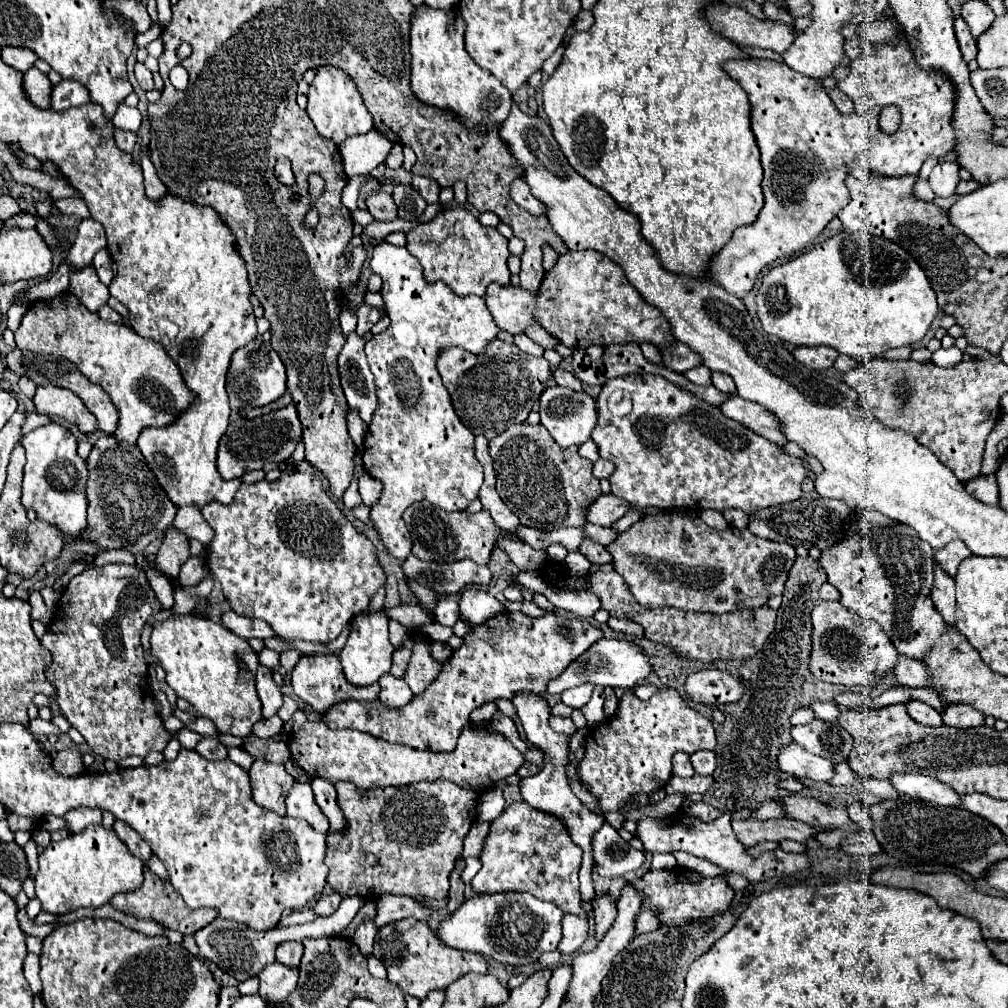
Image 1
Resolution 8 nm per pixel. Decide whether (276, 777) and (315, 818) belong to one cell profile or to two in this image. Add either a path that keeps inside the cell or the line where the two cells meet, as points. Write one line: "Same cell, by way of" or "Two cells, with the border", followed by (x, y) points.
Two cells, with the border (287, 815), (287, 808), (285, 805), (286, 796), (288, 796), (290, 790), (294, 787), (294, 784), (297, 781)

